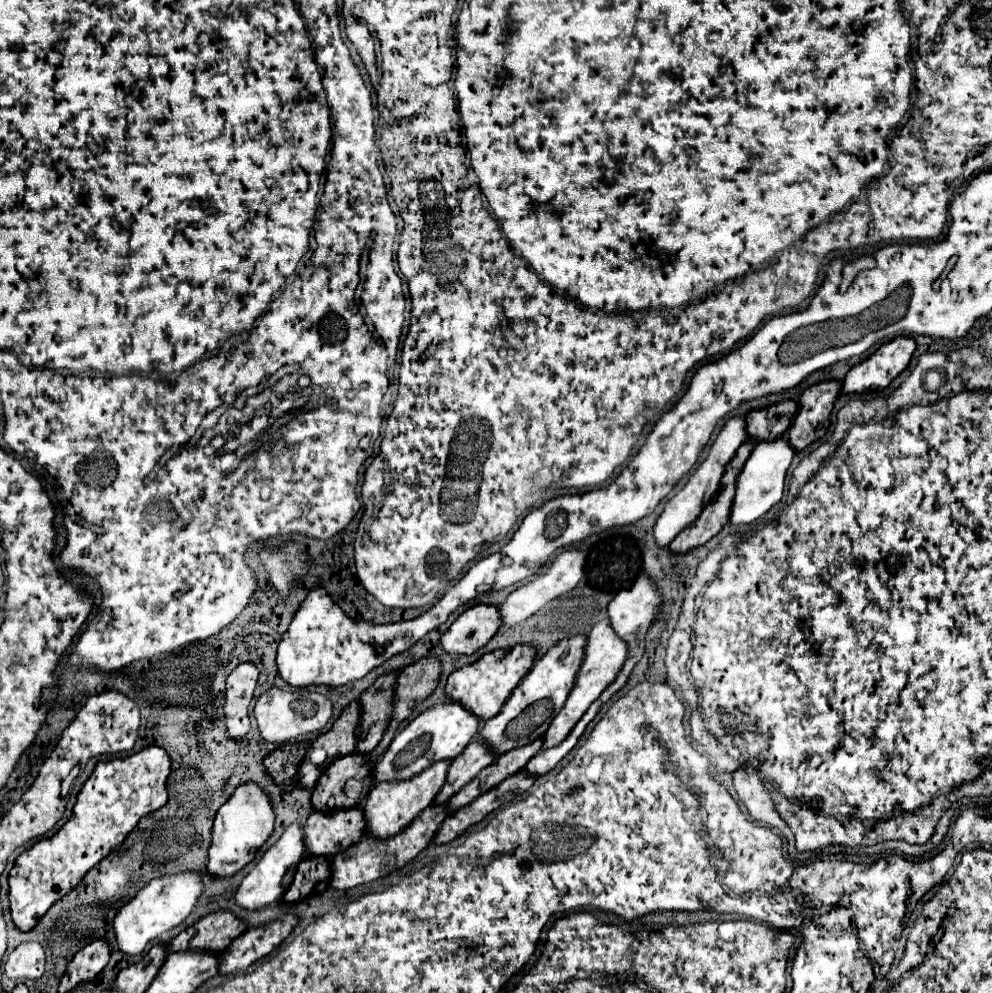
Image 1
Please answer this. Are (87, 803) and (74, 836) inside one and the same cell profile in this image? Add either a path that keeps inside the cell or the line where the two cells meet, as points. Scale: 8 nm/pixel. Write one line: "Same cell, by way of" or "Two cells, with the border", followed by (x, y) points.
Same cell, by way of (87, 821)

